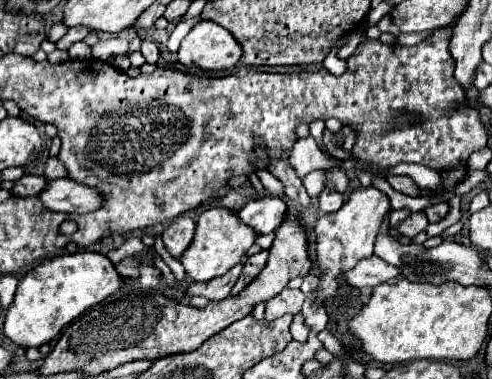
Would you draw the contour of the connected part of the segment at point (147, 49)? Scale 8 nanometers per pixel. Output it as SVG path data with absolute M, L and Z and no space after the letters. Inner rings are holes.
M142 41L140 51L142 51L146 63L158 63L158 59L160 59L160 49L158 49L156 43L152 43L152 41Z

